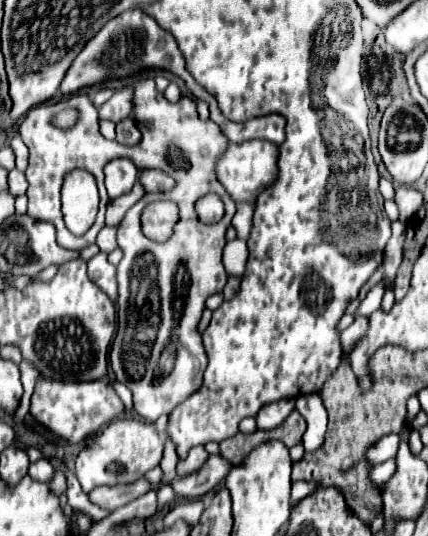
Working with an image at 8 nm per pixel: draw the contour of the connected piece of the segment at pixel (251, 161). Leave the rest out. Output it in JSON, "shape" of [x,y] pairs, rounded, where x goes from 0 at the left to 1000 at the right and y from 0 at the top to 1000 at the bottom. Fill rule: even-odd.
{"shape":[[[572,263],[572,267],[535,267],[530,282],[512,293],[512,304],[502,304],[502,323],[512,326],[512,341],[530,353],[530,360],[554,379],[596,379],[600,364],[638,341],[647,330],[647,271],[629,263]]]}

